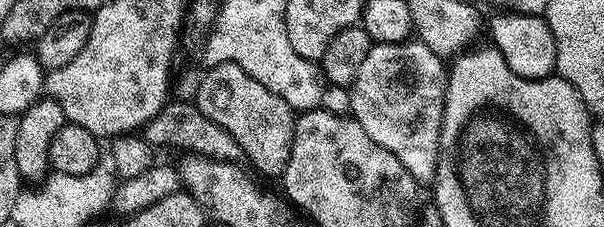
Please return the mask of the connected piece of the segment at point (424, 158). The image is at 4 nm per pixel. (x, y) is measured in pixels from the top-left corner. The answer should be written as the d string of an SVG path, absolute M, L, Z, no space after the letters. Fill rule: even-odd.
M418 39L384 45L372 44L355 84L350 86L350 116L365 127L369 139L397 155L416 183L434 182L439 162L439 136L443 126L443 98L448 74L444 58Z

